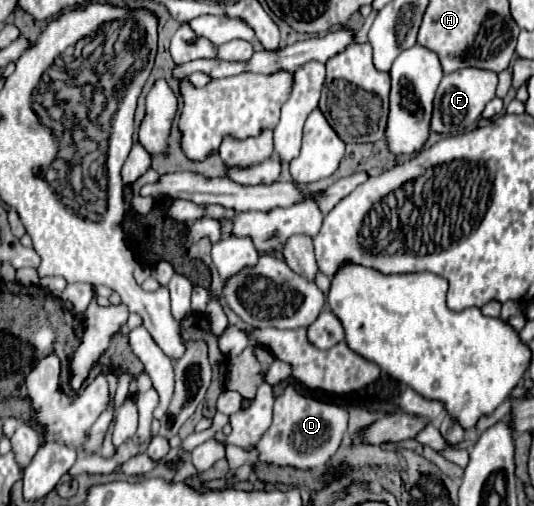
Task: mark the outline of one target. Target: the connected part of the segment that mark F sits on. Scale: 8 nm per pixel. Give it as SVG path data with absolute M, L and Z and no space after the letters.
M462 68L458 72L446 74L434 98L434 112L432 112L430 128L442 134L464 132L472 122L480 118L484 106L496 96L496 86L498 86L498 74L490 70L482 70L482 68Z

